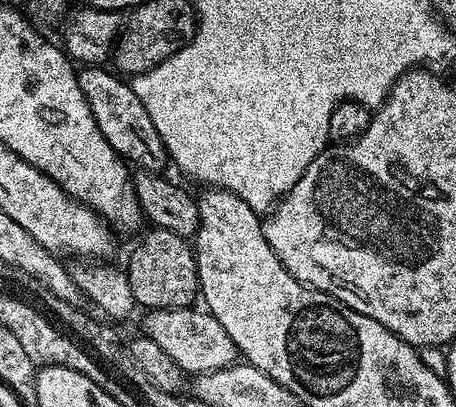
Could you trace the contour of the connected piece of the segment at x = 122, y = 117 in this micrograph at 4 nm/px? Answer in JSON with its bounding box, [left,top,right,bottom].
[78,65,169,172]

